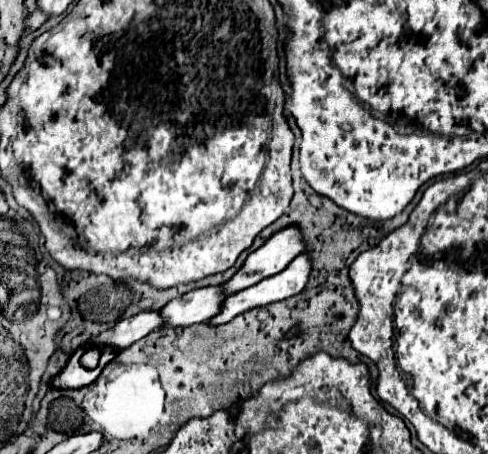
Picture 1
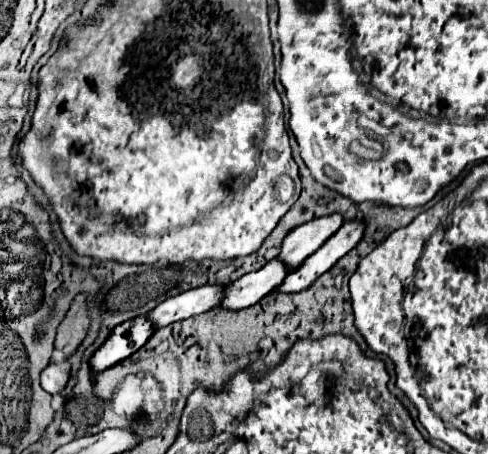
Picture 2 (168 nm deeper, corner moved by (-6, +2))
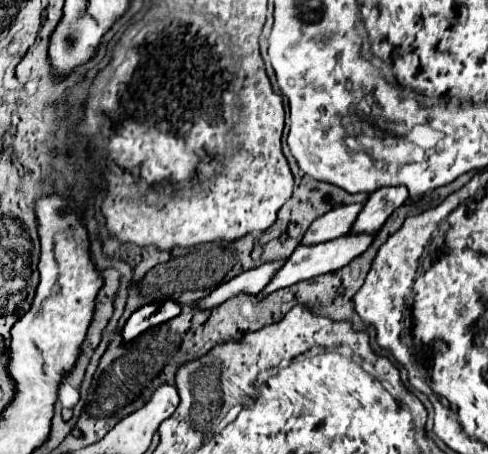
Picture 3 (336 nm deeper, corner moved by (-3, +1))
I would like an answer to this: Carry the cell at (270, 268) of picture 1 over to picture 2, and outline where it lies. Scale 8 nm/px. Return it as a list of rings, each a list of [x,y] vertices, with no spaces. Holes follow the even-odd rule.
[[[331,214],[331,216],[309,220],[297,228],[293,228],[283,238],[277,260],[289,268],[299,266],[301,260],[311,256],[327,238],[331,238],[341,228],[341,224],[343,224],[343,216]]]

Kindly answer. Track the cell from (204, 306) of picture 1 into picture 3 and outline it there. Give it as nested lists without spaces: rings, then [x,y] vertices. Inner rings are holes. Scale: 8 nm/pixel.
[[[348,233],[340,239],[332,239],[332,241],[326,241],[326,243],[316,243],[316,245],[300,245],[286,261],[284,269],[280,269],[280,273],[276,275],[276,281],[272,281],[272,285],[268,285],[268,289],[264,289],[264,293],[260,293],[258,297],[264,297],[280,287],[286,287],[286,285],[294,285],[298,281],[306,281],[306,279],[312,279],[312,277],[318,277],[318,275],[324,275],[324,273],[332,273],[332,271],[338,271],[342,267],[346,267],[352,259],[360,257],[374,241],[376,233]]]

